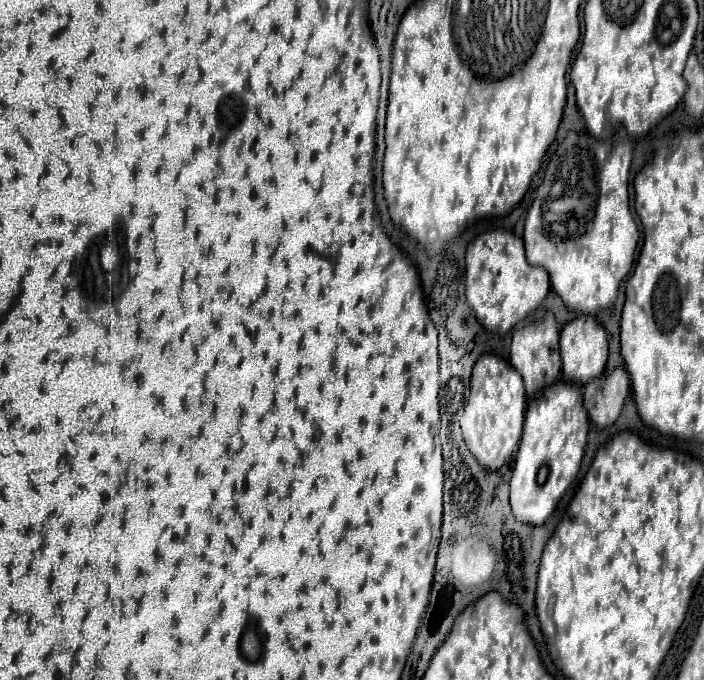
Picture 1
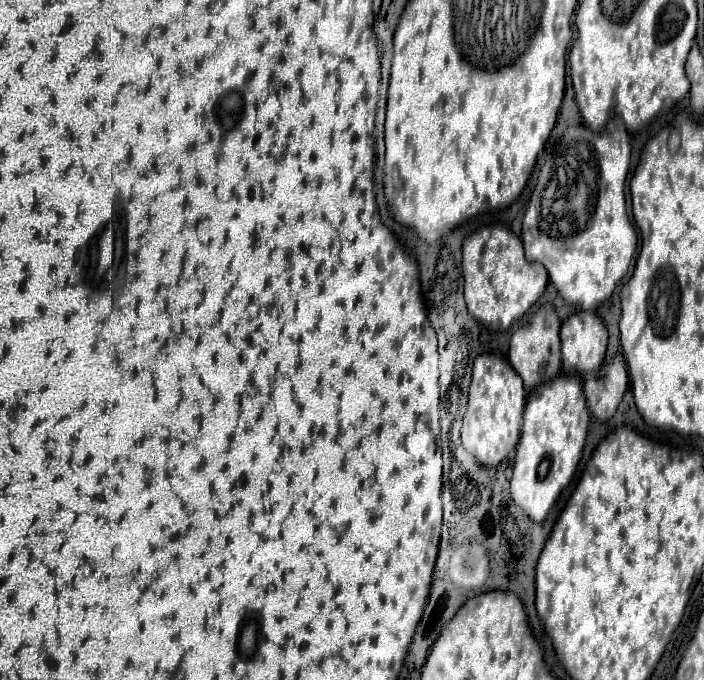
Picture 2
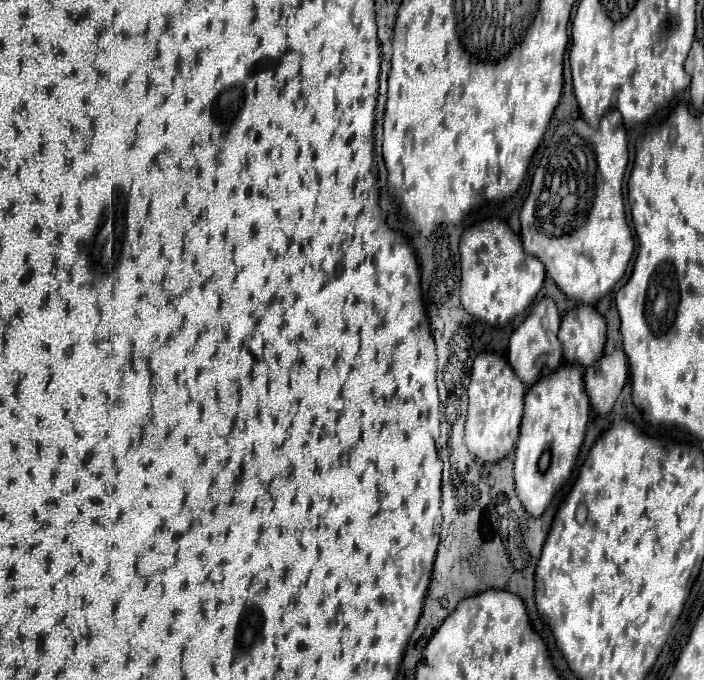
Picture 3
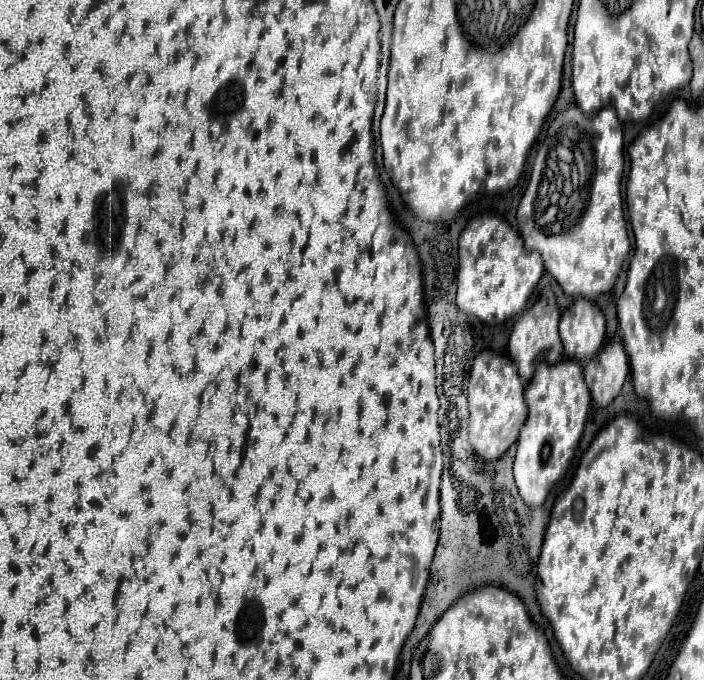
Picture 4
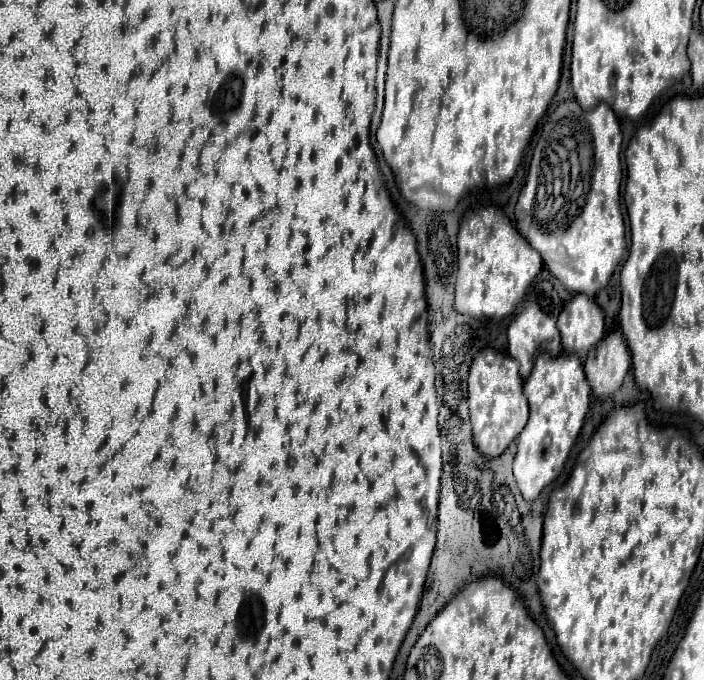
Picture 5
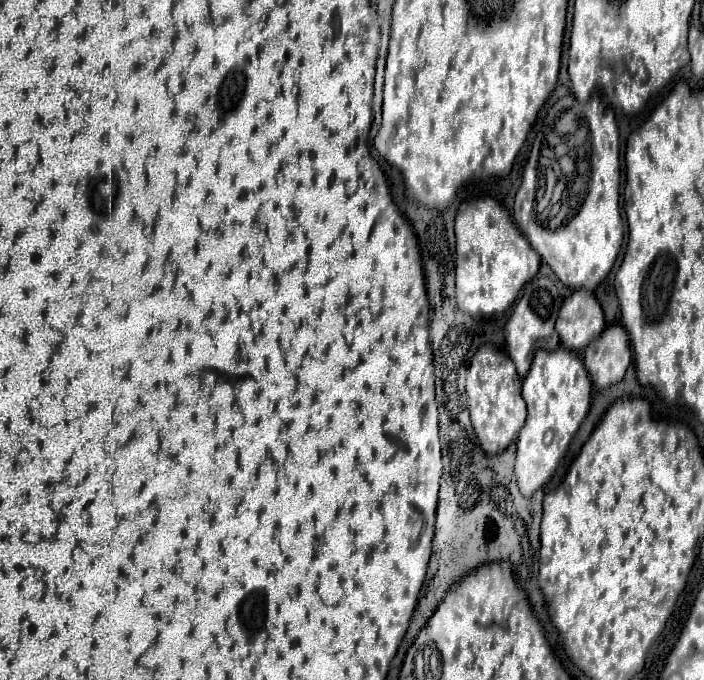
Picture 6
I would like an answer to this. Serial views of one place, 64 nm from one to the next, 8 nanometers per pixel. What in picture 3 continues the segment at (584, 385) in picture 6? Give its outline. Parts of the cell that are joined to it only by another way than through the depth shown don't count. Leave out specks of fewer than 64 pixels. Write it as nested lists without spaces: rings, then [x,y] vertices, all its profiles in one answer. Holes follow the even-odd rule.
[[[562,364],[556,372],[544,372],[544,376],[540,376],[540,382],[536,382],[526,394],[526,410],[522,418],[520,438],[516,442],[514,484],[522,506],[532,516],[540,516],[546,510],[554,492],[570,478],[572,466],[580,452],[590,416],[590,404],[588,394],[584,392],[582,376],[584,372],[580,366]],[[544,450],[550,450],[552,462],[546,472],[540,472],[538,460]]]

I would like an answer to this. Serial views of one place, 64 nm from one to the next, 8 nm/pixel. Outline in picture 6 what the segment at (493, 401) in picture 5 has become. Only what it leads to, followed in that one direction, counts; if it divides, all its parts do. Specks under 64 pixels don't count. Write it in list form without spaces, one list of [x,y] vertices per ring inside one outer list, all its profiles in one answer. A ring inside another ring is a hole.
[[[484,344],[476,350],[466,376],[466,394],[470,420],[486,454],[498,454],[518,438],[518,432],[526,420],[526,404],[520,396],[520,388],[522,382],[506,352],[492,344]]]

